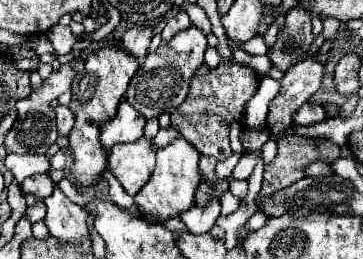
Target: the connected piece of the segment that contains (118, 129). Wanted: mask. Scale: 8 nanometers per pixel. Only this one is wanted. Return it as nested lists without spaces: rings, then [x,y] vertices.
[[[127,102],[119,104],[115,118],[101,124],[101,146],[109,152],[115,144],[135,142],[143,136],[145,118]]]

